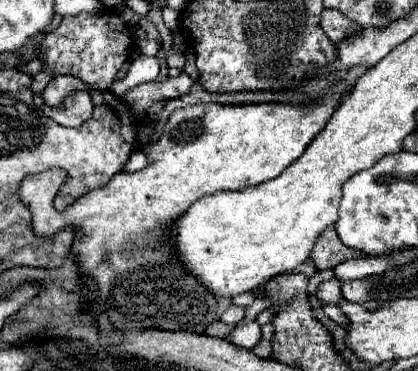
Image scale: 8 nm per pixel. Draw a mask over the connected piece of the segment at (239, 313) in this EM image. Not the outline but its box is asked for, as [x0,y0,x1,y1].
[220,304,246,326]

